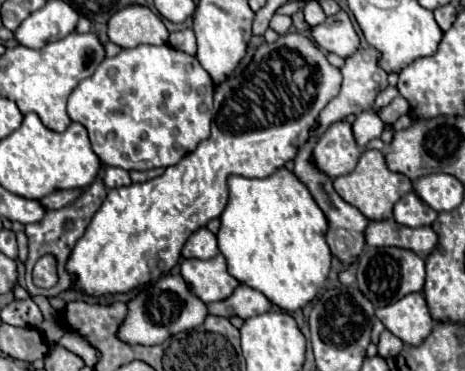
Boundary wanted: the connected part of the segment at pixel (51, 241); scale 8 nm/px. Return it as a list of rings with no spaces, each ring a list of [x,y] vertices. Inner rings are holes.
[[[99,175],[97,181],[95,181],[93,185],[89,185],[89,187],[85,189],[85,193],[83,193],[75,203],[71,203],[71,205],[67,205],[67,207],[63,207],[63,209],[59,209],[59,211],[47,211],[47,215],[45,215],[45,219],[43,219],[41,223],[33,223],[33,225],[27,225],[27,227],[25,227],[25,233],[27,233],[27,239],[29,239],[29,257],[27,257],[27,261],[25,261],[25,269],[27,269],[27,271],[25,271],[25,289],[27,289],[31,295],[51,297],[51,295],[59,295],[59,293],[63,293],[63,291],[67,291],[67,289],[73,287],[73,285],[71,285],[73,279],[71,279],[69,271],[65,271],[65,259],[69,259],[69,251],[73,251],[77,239],[85,233],[85,227],[89,225],[89,221],[93,219],[95,211],[97,211],[97,209],[101,207],[101,203],[105,201],[105,195],[107,195],[107,189],[105,189],[105,185],[103,185],[103,181],[101,181],[101,175]],[[47,253],[51,253],[51,255],[57,257],[59,283],[57,283],[55,287],[51,287],[51,289],[39,289],[39,287],[35,287],[33,281],[31,281],[31,269],[33,269],[35,261],[37,261],[39,257],[47,255]]]

